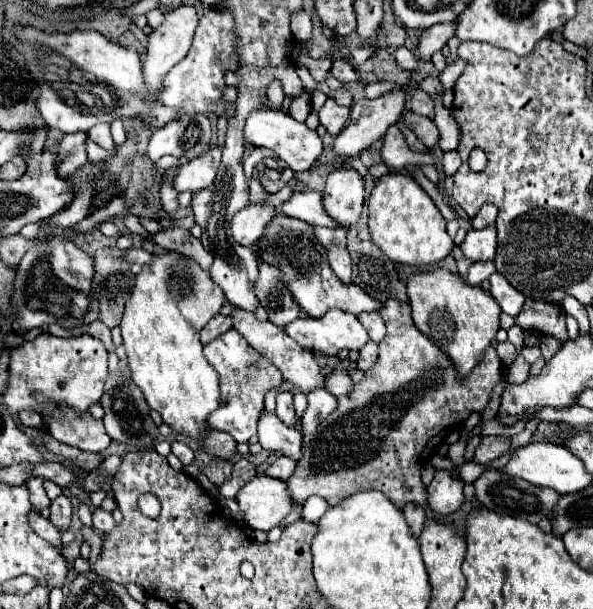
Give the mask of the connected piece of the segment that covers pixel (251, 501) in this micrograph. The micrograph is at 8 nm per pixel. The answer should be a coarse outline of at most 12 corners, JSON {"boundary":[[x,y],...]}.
{"boundary":[[257,475],[237,493],[247,527],[269,531],[293,509],[285,481]]}

